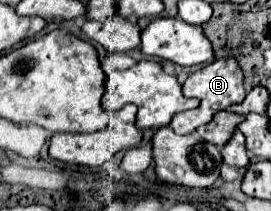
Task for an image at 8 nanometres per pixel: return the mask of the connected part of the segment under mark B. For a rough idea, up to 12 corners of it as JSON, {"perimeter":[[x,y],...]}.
{"perimeter":[[221,57],[191,73],[185,97],[199,97],[193,111],[169,125],[189,135],[217,111],[245,99],[237,59]]}

